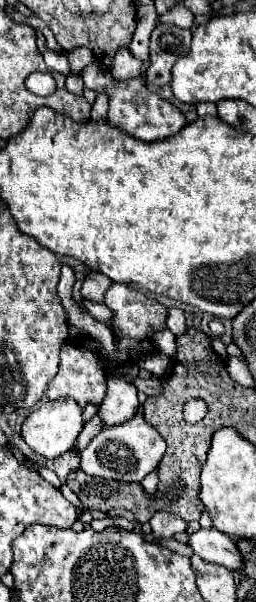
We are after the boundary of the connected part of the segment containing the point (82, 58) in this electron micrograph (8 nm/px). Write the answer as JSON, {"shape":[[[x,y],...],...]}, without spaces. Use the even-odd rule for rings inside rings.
{"shape":[[[75,48],[67,56],[69,56],[69,68],[71,68],[69,72],[71,72],[71,76],[81,76],[83,68],[93,64],[93,60],[95,60],[93,52],[89,48]]]}

